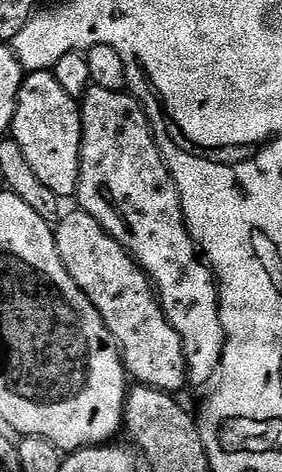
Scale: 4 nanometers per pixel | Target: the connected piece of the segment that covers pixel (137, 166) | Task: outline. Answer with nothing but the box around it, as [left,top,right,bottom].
[76,85,225,387]

